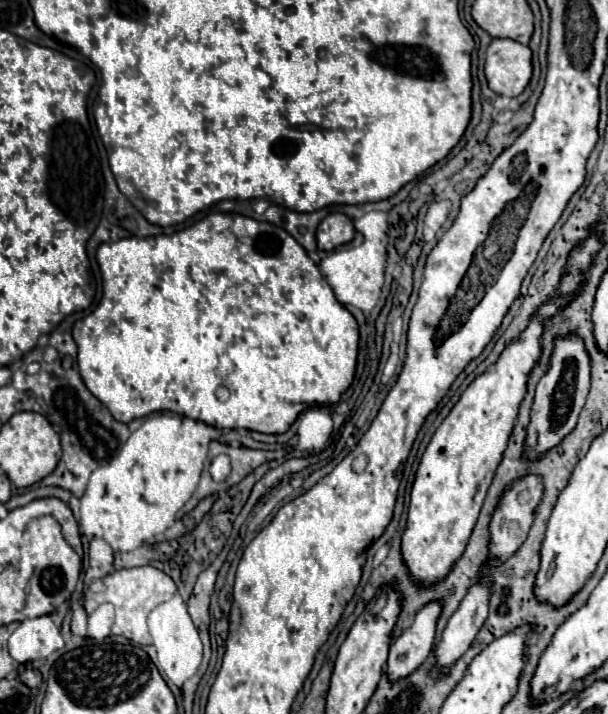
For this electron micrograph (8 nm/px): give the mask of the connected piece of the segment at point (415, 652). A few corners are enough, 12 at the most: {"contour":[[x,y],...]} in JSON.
{"contour":[[430,602],[390,644],[386,676],[398,682],[426,660],[440,604]]}

